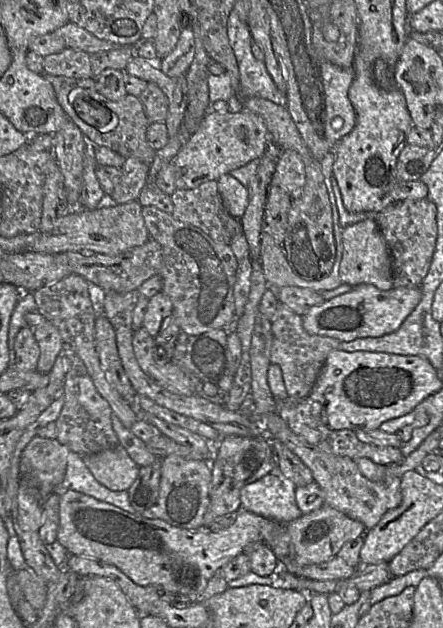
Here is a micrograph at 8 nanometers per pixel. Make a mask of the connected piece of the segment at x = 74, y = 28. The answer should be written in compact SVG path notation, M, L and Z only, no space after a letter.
M73 23L61 26L52 34L63 38L68 48L82 50L89 54L114 50L123 46L99 39L89 31Z

